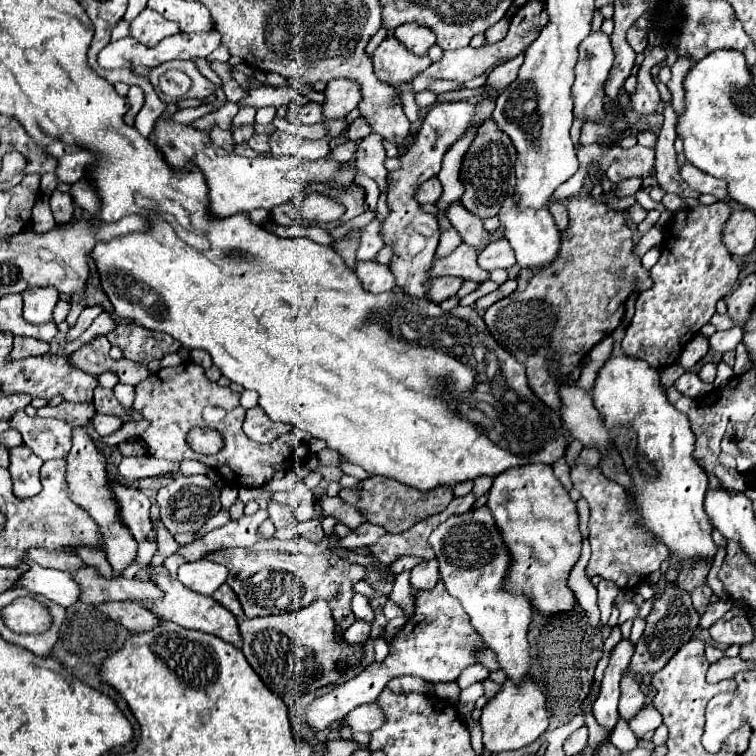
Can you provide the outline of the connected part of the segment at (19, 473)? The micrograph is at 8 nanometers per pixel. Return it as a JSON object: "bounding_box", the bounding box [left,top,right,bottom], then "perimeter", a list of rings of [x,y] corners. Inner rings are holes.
{"bounding_box":[9,446,43,498],"perimeter":[[[17,446],[9,450],[11,454],[11,480],[13,480],[13,494],[17,498],[31,498],[41,492],[41,480],[39,470],[43,466],[43,460],[35,456],[27,446]]]}

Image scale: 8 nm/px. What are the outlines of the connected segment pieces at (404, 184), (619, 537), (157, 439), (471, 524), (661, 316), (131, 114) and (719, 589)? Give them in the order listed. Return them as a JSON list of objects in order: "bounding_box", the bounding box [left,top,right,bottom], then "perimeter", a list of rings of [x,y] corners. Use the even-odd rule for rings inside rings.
[{"bounding_box":[381,102,475,298],"perimeter":[[[445,102],[445,104],[433,104],[431,112],[423,120],[419,134],[411,142],[411,146],[401,154],[401,170],[395,170],[389,174],[389,216],[381,224],[381,234],[385,244],[391,244],[395,250],[393,262],[389,264],[391,272],[395,274],[397,286],[413,296],[413,298],[427,298],[427,290],[431,288],[431,264],[433,264],[433,252],[439,242],[439,224],[437,218],[431,214],[423,214],[419,210],[417,200],[413,198],[419,184],[429,180],[431,176],[437,176],[441,170],[441,160],[447,154],[447,150],[453,146],[455,140],[459,140],[471,126],[475,124],[475,104],[473,102]]]},{"bounding_box":[571,466,669,588],"perimeter":[[[577,466],[571,468],[573,488],[587,500],[591,508],[589,518],[589,542],[591,542],[591,560],[585,568],[587,578],[601,576],[605,580],[613,580],[621,588],[631,588],[637,582],[645,580],[651,572],[657,572],[663,560],[669,556],[669,550],[657,544],[649,534],[637,528],[635,514],[627,510],[627,494],[625,488],[617,482],[605,478],[599,468]]]},{"bounding_box":[135,362,309,488],"perimeter":[[[183,362],[177,368],[161,368],[157,374],[151,374],[147,380],[135,386],[135,410],[139,410],[149,422],[149,430],[139,438],[145,442],[147,450],[155,458],[165,458],[171,462],[195,458],[209,464],[219,472],[227,484],[261,488],[267,484],[277,470],[293,470],[307,464],[309,446],[293,434],[283,434],[271,444],[259,444],[247,434],[243,434],[243,412],[239,404],[241,394],[231,388],[223,388],[217,382],[211,382],[205,376],[205,368],[195,362]],[[207,412],[207,414],[205,414]],[[193,428],[213,428],[223,438],[223,448],[215,455],[197,454],[187,444],[187,436]],[[307,450],[307,454],[305,454]],[[307,456],[307,458],[305,458]]]},{"bounding_box":[429,506,533,682],"perimeter":[[[481,506],[467,514],[451,516],[431,532],[429,546],[439,560],[439,572],[449,594],[459,598],[473,628],[483,636],[485,644],[497,652],[497,660],[507,672],[507,678],[519,682],[529,672],[527,628],[533,606],[527,596],[515,596],[503,586],[507,578],[505,570],[511,568],[511,554],[495,526],[491,510]]]},{"bounding_box":[621,202,739,370],"perimeter":[[[715,202],[711,206],[699,204],[697,208],[681,210],[671,216],[667,226],[663,228],[661,258],[649,270],[653,286],[645,292],[639,292],[639,298],[635,302],[635,316],[621,342],[621,348],[627,356],[635,360],[645,360],[655,370],[675,364],[683,346],[701,330],[701,326],[705,326],[711,320],[711,316],[715,314],[715,304],[735,288],[737,278],[739,278],[739,266],[729,254],[721,238],[723,226],[727,224],[729,216],[731,216],[731,206],[727,206],[725,202]]]},{"bounding_box":[125,86,145,126],"perimeter":[[[131,86],[131,88],[129,88],[129,94],[127,94],[127,102],[129,102],[129,110],[127,110],[127,114],[125,114],[125,124],[133,126],[135,116],[137,116],[137,112],[141,110],[141,106],[143,106],[143,102],[145,102],[143,90],[141,90],[139,86]]]},{"bounding_box":[707,546,727,600],"perimeter":[[[719,546],[719,552],[717,552],[717,556],[715,556],[715,560],[713,560],[713,566],[711,566],[711,570],[709,570],[709,574],[707,574],[707,586],[713,590],[713,594],[719,598],[719,600],[727,600],[727,590],[723,588],[723,582],[719,580],[719,570],[721,570],[721,566],[723,566],[723,560],[725,560],[725,548],[721,548]]]}]

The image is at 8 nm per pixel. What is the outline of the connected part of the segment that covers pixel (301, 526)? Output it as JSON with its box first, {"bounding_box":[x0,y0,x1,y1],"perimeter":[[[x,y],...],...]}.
{"bounding_box":[297,520,325,544],"perimeter":[[[319,520],[299,522],[299,524],[297,524],[297,534],[299,534],[299,536],[303,536],[303,538],[307,538],[307,540],[311,540],[313,544],[319,544],[319,542],[325,538],[325,534],[323,534],[323,530],[321,530]]]}

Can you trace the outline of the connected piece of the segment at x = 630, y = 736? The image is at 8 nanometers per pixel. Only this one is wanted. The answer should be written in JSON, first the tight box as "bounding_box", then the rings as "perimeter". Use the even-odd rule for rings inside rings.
{"bounding_box":[609,718,637,752],"perimeter":[[[619,718],[619,722],[617,722],[615,730],[611,732],[609,740],[611,740],[611,744],[615,744],[621,752],[629,752],[629,750],[633,750],[633,748],[637,746],[637,736],[629,730],[629,726],[627,726],[627,722],[623,722],[623,718]]]}

